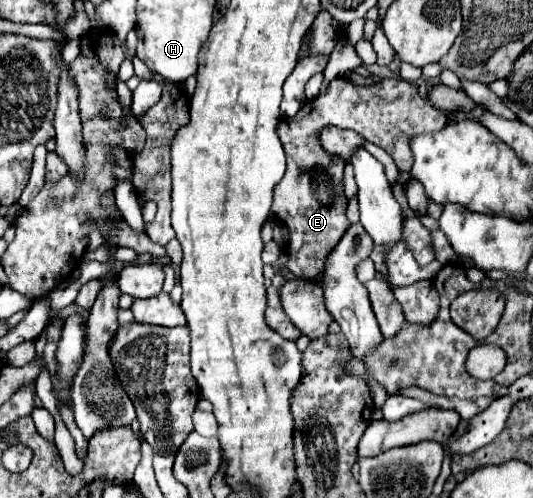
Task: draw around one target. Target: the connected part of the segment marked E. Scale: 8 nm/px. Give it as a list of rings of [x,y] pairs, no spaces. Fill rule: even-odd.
[[[344,77],[334,79],[328,85],[326,95],[318,97],[312,101],[312,107],[302,107],[294,115],[294,117],[284,117],[278,123],[278,137],[284,145],[286,157],[288,157],[288,167],[286,167],[286,175],[282,177],[282,181],[276,185],[274,189],[274,203],[272,203],[272,215],[286,223],[290,229],[290,241],[286,245],[288,249],[288,269],[294,277],[298,279],[316,279],[322,273],[324,267],[324,259],[330,253],[330,247],[334,247],[334,243],[338,243],[338,239],[344,235],[346,227],[350,227],[350,223],[346,221],[346,197],[344,197],[344,187],[342,187],[342,173],[344,173],[344,165],[346,161],[342,157],[334,157],[328,155],[322,145],[318,143],[316,135],[322,127],[326,125],[336,125],[340,129],[350,129],[359,133],[364,139],[372,141],[374,145],[382,145],[382,149],[394,159],[394,163],[398,165],[400,171],[410,171],[412,167],[412,147],[410,141],[416,135],[422,133],[434,133],[444,129],[448,123],[448,115],[442,113],[440,109],[432,107],[426,99],[422,99],[416,91],[416,87],[404,79],[382,79],[376,87],[356,87],[350,81],[346,81]]]

